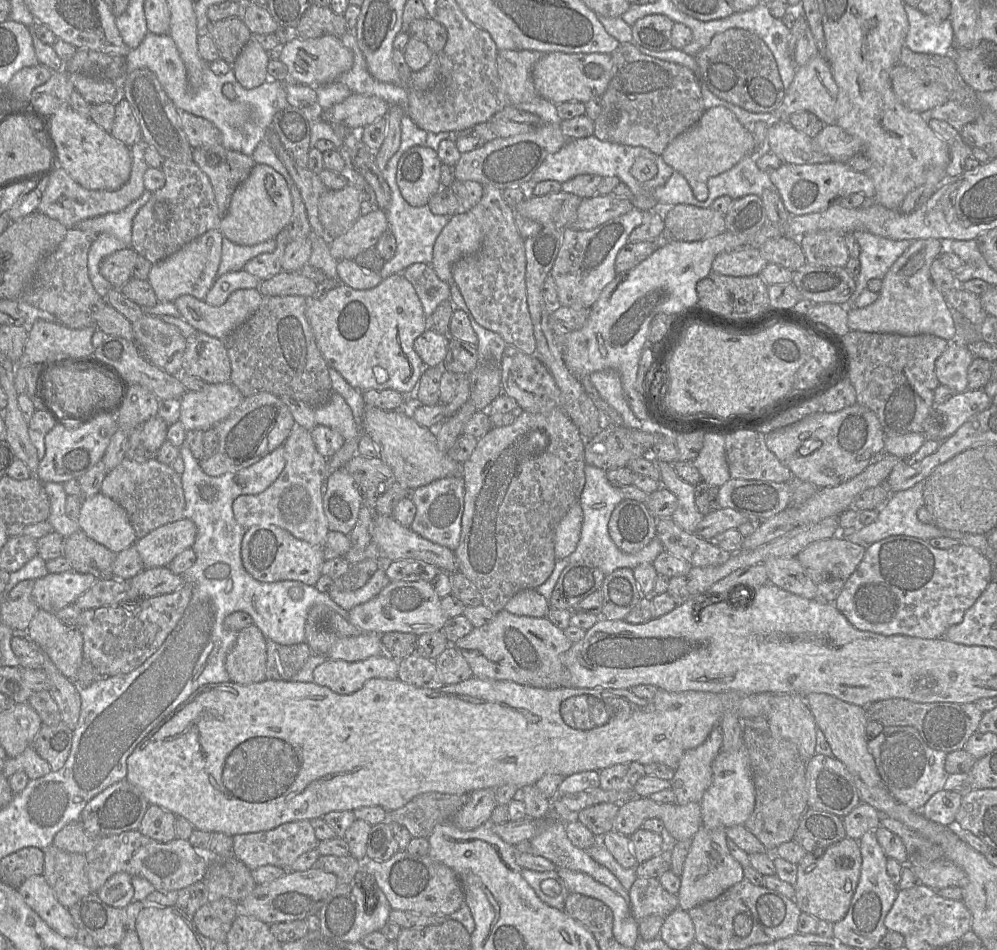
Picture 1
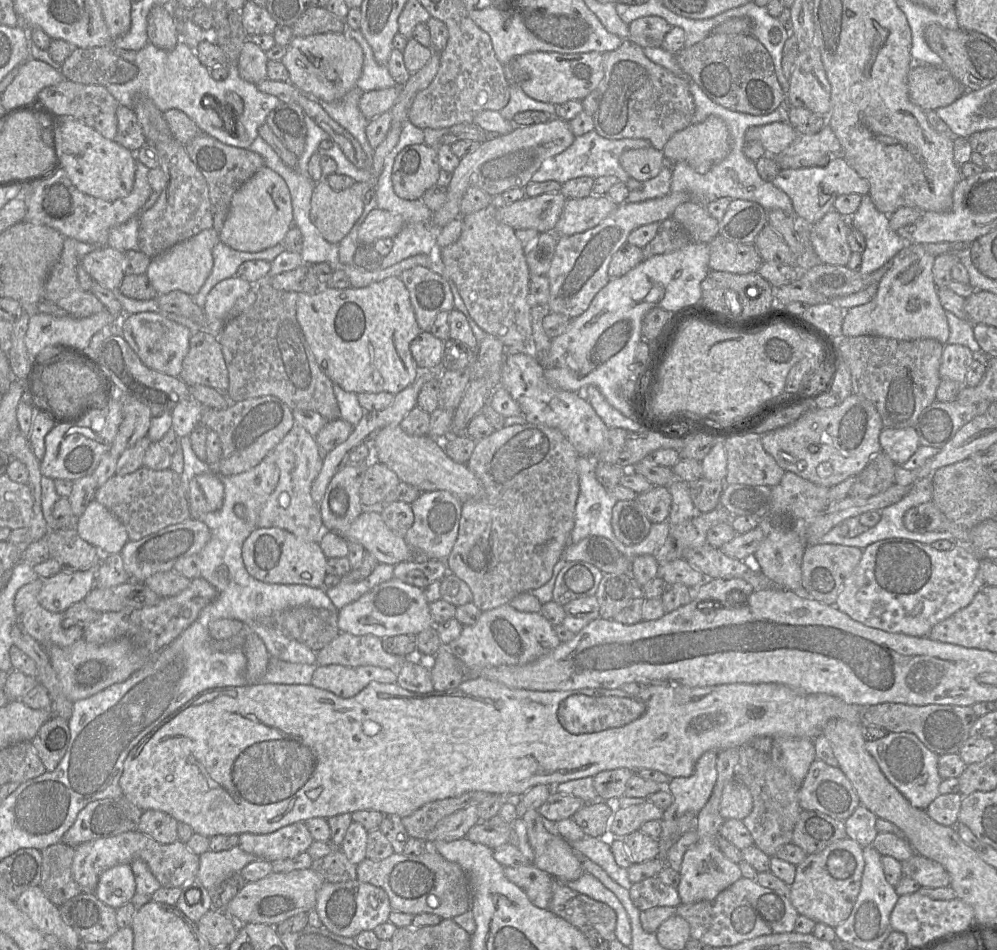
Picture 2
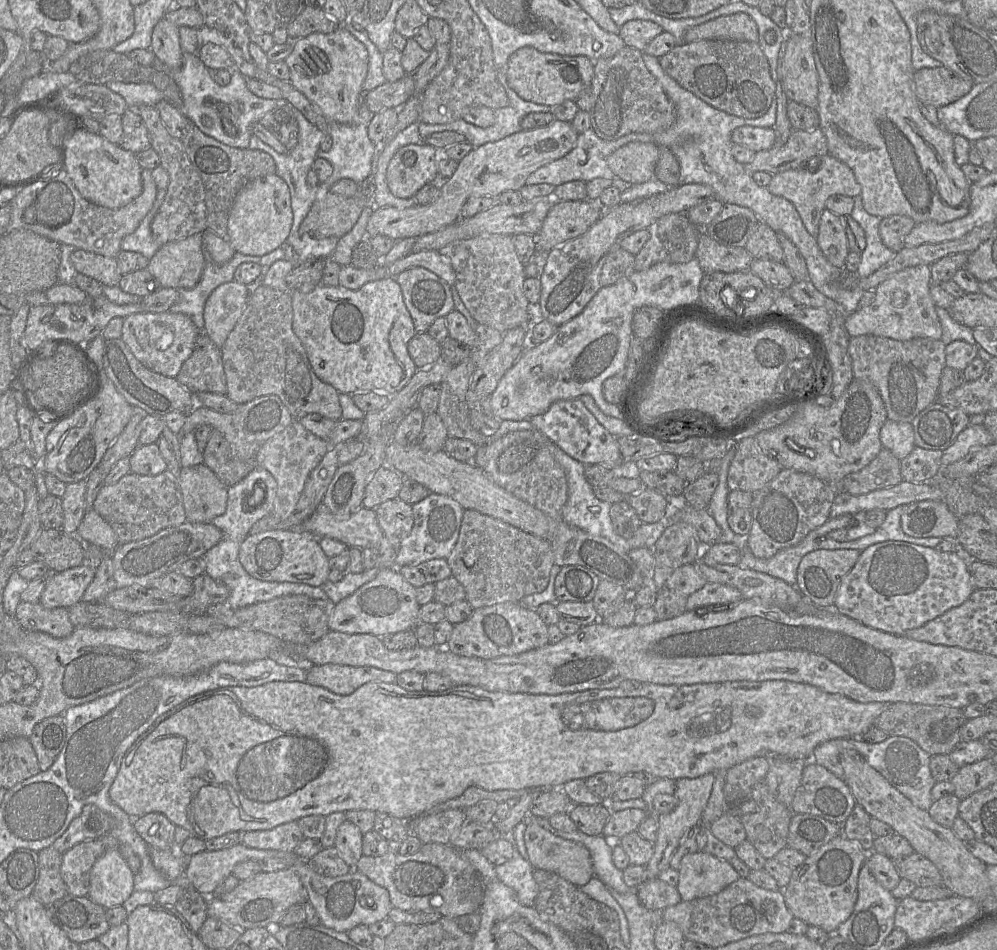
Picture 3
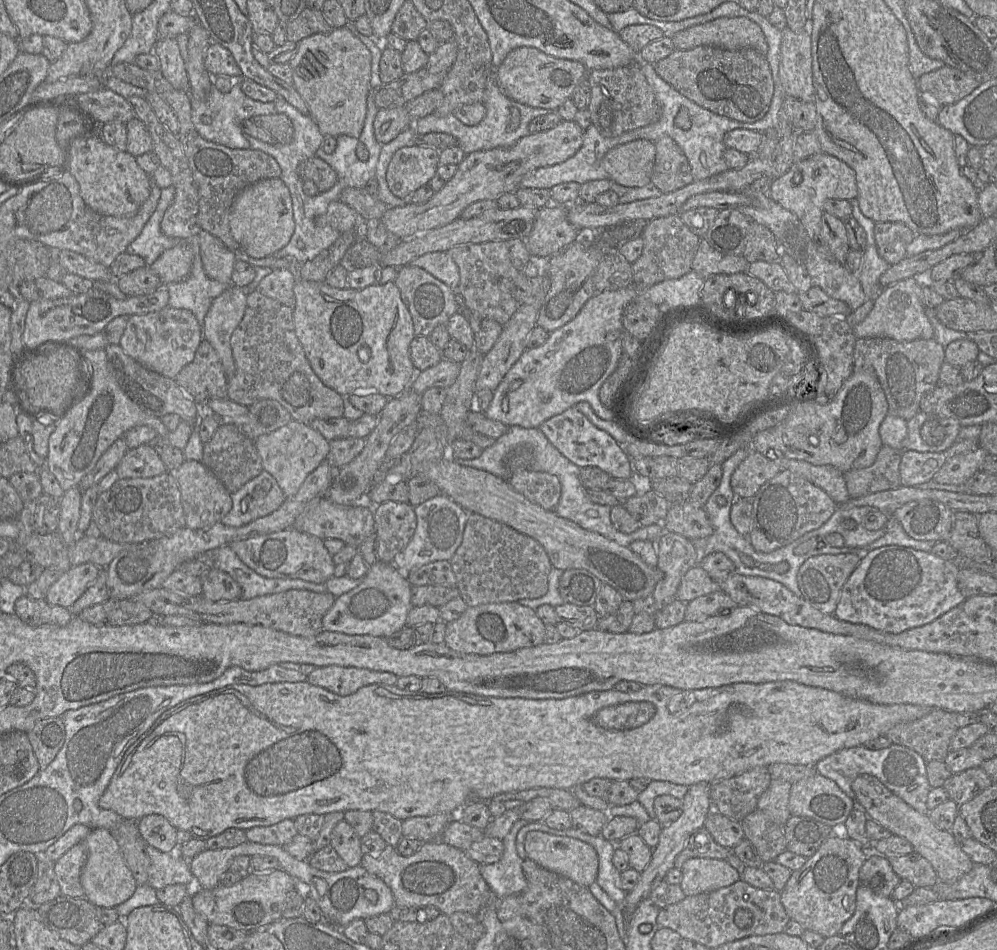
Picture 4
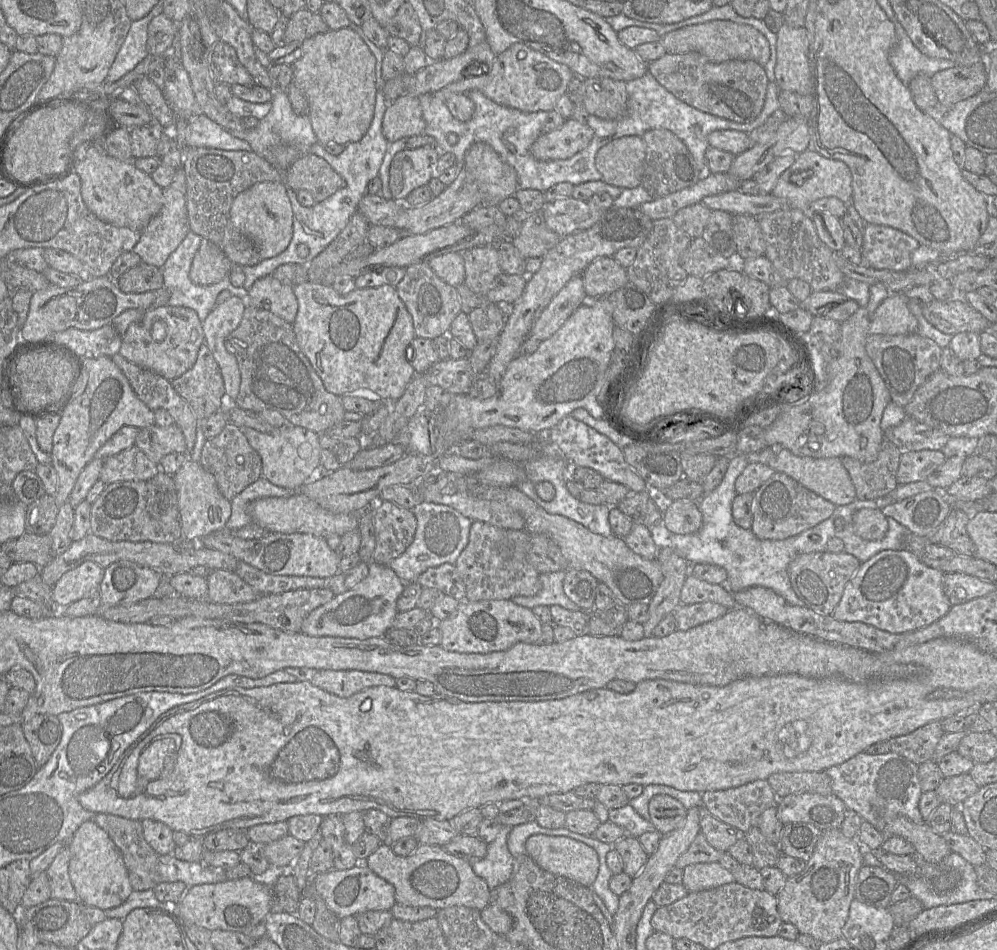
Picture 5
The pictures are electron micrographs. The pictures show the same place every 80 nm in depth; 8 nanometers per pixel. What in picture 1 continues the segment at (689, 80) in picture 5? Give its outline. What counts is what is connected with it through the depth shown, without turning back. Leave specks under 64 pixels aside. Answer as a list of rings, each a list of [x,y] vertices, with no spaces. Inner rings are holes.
[[[732,28],[716,34],[710,44],[694,56],[698,79],[718,98],[753,113],[774,113],[782,104],[785,91],[775,58],[766,43],[745,29]]]

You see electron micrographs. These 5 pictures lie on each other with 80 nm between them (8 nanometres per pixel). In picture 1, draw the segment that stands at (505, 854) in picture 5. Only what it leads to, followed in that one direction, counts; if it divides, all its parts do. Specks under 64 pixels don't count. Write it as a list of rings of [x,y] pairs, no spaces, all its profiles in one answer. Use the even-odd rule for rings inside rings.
[[[522,869],[521,874],[541,901],[551,907],[564,911],[569,890],[557,871],[538,872]]]

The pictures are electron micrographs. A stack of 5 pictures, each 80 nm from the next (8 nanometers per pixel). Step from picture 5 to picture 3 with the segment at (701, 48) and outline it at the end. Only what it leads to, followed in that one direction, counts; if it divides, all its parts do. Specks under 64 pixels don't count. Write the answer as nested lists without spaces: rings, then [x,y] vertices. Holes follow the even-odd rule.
[[[737,13],[690,28],[684,35],[685,43],[710,39],[758,42],[758,26],[749,15]]]

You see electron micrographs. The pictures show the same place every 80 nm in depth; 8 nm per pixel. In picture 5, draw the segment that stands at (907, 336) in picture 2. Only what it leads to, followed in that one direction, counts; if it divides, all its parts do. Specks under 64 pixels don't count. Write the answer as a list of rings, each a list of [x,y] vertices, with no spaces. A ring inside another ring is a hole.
[[[902,292],[891,293],[871,315],[868,334],[903,335],[917,332],[918,320],[909,310],[908,301]]]

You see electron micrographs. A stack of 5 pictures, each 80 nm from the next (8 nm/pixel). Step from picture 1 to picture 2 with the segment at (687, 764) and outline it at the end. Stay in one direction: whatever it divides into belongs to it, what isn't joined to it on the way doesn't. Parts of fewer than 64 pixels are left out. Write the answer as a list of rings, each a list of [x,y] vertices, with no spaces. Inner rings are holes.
[[[707,751],[696,762],[689,777],[677,777],[665,787],[673,796],[673,803],[666,810],[661,822],[659,838],[661,856],[664,856],[679,838],[678,820],[684,814],[698,814],[708,802],[717,779],[718,752]]]

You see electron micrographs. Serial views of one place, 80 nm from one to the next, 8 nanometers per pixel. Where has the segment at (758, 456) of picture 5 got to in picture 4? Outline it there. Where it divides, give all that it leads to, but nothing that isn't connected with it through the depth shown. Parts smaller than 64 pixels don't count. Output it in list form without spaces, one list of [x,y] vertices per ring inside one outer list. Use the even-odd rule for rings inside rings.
[[[768,450],[765,456],[769,459],[779,459],[781,469],[789,470],[821,488],[836,504],[843,504],[850,498],[844,474],[833,466],[813,465],[803,460],[777,458],[774,450]]]

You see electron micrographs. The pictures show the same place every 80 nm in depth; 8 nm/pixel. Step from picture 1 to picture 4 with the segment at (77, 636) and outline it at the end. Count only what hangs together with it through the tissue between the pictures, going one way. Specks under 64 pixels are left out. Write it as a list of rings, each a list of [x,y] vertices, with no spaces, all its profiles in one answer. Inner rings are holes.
[[[23,595],[15,603],[15,614],[26,624],[31,626],[56,625],[64,627],[73,619],[74,615],[70,608],[51,605],[45,599],[33,599],[27,595]]]

